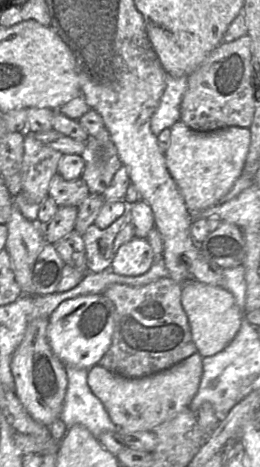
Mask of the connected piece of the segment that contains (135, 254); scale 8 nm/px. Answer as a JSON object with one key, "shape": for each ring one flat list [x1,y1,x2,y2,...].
{"shape":[[134,236,114,254,110,269,122,276,140,276,151,268,154,254,146,238]]}

